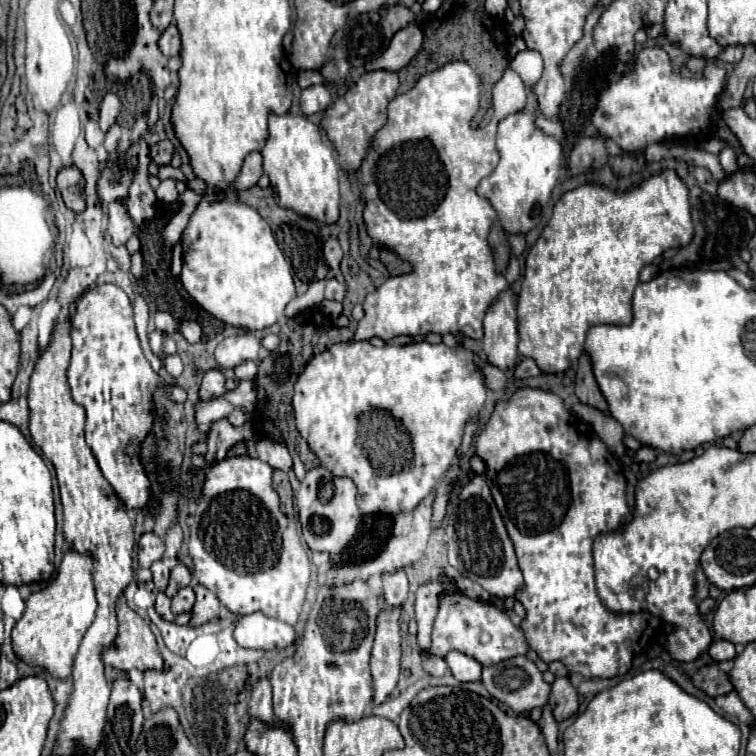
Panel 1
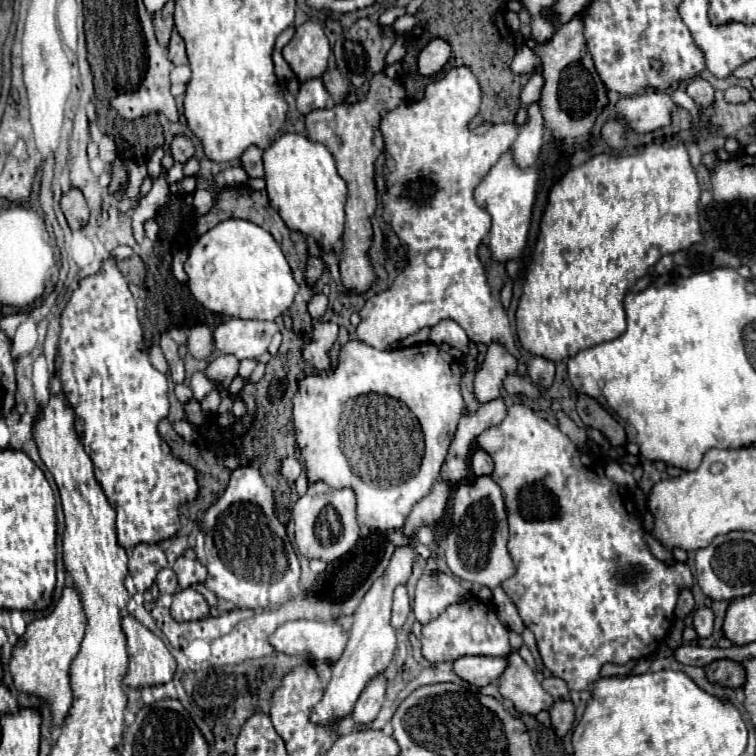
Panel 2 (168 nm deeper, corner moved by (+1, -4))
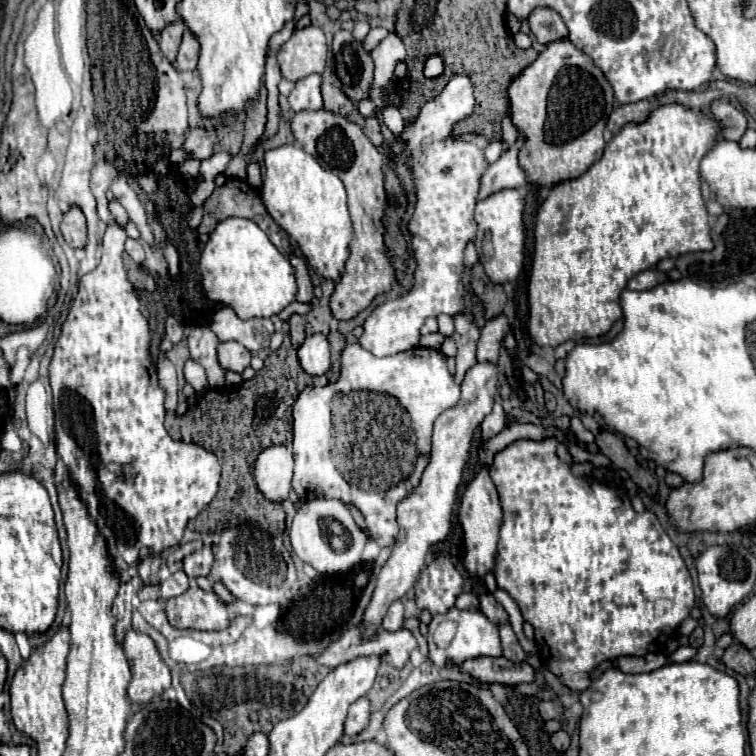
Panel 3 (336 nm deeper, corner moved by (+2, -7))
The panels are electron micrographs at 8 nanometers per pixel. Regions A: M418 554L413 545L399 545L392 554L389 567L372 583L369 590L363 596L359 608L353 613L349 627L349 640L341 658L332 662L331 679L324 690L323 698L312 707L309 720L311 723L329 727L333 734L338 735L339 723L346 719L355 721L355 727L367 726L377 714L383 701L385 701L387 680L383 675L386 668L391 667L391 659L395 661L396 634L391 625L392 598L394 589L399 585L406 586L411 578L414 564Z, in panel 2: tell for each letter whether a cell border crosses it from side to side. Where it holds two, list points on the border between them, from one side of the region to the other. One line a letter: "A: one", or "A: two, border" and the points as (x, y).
A: two, border (382, 675), (379, 673), (363, 689), (354, 703), (348, 718), (349, 720)

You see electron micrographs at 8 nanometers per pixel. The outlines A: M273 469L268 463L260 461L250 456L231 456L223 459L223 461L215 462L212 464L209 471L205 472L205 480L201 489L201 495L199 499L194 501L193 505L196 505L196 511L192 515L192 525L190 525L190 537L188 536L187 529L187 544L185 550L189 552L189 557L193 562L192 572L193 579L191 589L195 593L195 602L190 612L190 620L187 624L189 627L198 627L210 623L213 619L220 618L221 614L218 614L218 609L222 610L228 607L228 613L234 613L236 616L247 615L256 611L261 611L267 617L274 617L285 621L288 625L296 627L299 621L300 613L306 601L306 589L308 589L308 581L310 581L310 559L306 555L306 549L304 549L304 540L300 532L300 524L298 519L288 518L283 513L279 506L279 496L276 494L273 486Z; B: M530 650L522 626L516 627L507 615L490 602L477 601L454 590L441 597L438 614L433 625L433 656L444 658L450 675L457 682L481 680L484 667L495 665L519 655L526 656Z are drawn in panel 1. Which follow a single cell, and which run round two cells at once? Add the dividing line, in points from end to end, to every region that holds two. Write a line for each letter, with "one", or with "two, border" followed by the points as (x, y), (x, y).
A: two, border (194, 581), (196, 580), (209, 588), (223, 607)
B: two, border (442, 657), (450, 650), (459, 650), (474, 658), (483, 667)

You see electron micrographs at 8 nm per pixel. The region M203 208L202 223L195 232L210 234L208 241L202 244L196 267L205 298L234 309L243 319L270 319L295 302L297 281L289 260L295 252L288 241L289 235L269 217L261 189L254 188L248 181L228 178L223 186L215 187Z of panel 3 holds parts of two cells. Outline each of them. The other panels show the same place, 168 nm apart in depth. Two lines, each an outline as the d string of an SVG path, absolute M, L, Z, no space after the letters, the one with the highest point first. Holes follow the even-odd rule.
M228 178L223 186L221 185L219 188L215 187L215 190L210 194L210 197L204 201L203 208L204 216L202 218L202 223L195 229L195 232L197 232L198 235L211 234L211 232L214 231L214 228L216 228L220 222L226 220L226 218L247 218L248 220L255 222L260 229L263 229L264 232L268 234L272 244L276 246L281 254L284 254L287 257L295 254L293 247L288 241L290 238L289 235L281 229L280 225L278 225L272 217L269 217L269 212L261 198L261 189L254 188L248 181Z
M226 218L214 228L202 247L196 269L209 302L234 309L234 313L243 319L270 319L295 302L297 281L289 257L281 254L268 234L252 220Z

